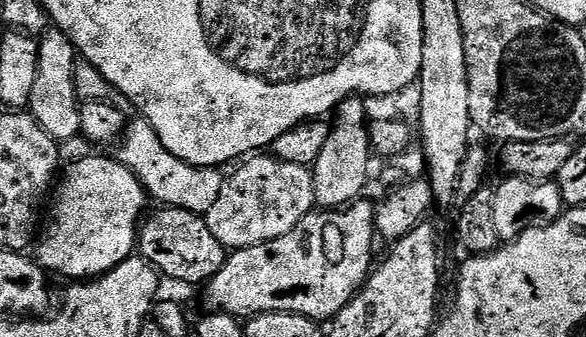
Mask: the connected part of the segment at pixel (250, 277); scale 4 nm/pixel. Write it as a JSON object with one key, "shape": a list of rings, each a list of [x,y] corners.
{"shape":[[[355,200],[345,208],[322,208],[305,214],[300,224],[296,224],[290,232],[284,232],[279,238],[233,251],[220,272],[216,272],[205,283],[206,302],[211,306],[209,309],[233,316],[284,312],[315,320],[333,320],[362,289],[372,270],[370,257],[374,254],[374,238],[376,239],[372,229],[375,207],[362,201]]]}

